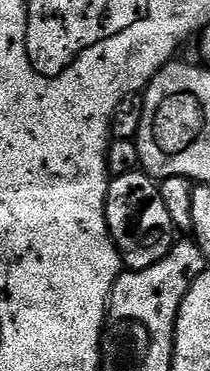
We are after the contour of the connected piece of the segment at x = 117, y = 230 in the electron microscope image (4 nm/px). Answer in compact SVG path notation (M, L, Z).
M141 169L110 178L106 193L106 227L126 270L152 268L176 241L172 216L164 205L161 185Z

